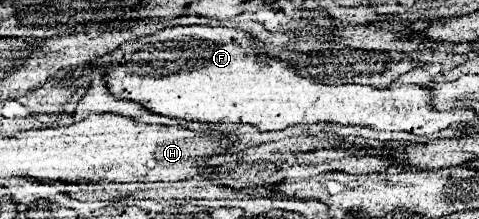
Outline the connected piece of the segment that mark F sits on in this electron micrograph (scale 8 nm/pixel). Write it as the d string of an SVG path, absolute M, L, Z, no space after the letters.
M173 26L163 32L135 38L123 48L93 60L93 68L101 66L105 86L111 96L119 100L133 100L149 112L173 116L183 120L207 124L251 124L259 132L283 130L295 124L341 124L341 126L369 126L373 130L405 130L413 134L433 134L455 126L455 120L435 120L435 110L429 106L429 88L397 84L389 88L369 88L357 84L323 86L309 78L301 78L289 66L269 56L253 54L253 40L239 28L211 28L211 26Z

